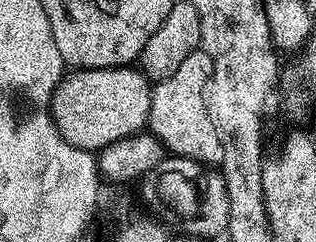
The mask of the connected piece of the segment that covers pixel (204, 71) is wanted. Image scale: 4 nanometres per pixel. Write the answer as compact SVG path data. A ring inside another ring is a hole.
M198 48L176 69L175 75L156 82L149 99L148 132L152 133L170 154L186 157L206 167L220 166L223 159L223 143L207 115L205 83L213 71L213 60L202 48Z

